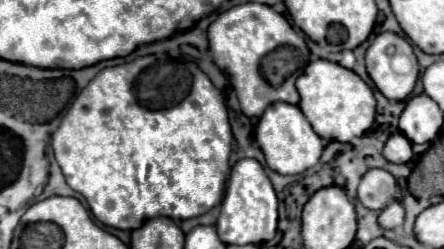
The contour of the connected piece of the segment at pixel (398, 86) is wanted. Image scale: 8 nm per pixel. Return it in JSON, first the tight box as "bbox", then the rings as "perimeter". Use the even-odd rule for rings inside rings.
{"bbox":[365,33,419,101],"perimeter":[[[381,33],[375,37],[371,47],[365,55],[367,73],[373,79],[375,87],[389,99],[389,101],[405,101],[411,91],[415,89],[417,77],[419,77],[419,63],[413,55],[413,47],[407,39],[395,35],[395,33]]]}

